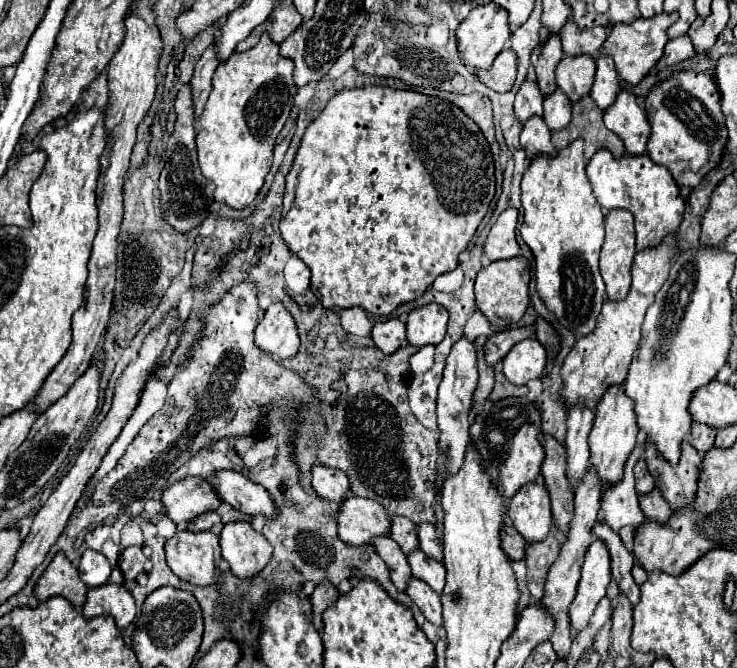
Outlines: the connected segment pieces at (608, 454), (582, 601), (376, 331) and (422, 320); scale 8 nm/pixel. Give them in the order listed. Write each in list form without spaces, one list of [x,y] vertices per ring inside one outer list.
[[[615,385],[613,389],[609,389],[603,395],[603,401],[599,401],[599,405],[595,407],[595,413],[597,413],[595,425],[589,435],[589,449],[591,449],[589,463],[591,467],[597,469],[603,483],[609,485],[613,481],[619,481],[619,477],[623,475],[623,465],[635,447],[639,427],[635,425],[633,401],[627,397],[627,393],[623,393],[623,385]]]
[[[593,541],[585,553],[585,563],[581,567],[581,579],[577,585],[577,595],[569,607],[571,629],[575,633],[589,625],[589,619],[597,603],[605,597],[607,585],[611,581],[609,571],[609,551],[603,541]]]
[[[385,319],[373,325],[371,337],[383,353],[395,353],[405,341],[405,323],[399,319]]]
[[[423,305],[413,309],[407,319],[407,341],[413,347],[423,345],[437,345],[445,337],[449,313],[443,305]]]

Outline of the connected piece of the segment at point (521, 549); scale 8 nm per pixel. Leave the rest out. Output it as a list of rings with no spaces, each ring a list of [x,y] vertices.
[[[505,519],[505,525],[501,529],[501,539],[503,539],[503,551],[507,553],[509,559],[513,561],[521,561],[525,559],[525,541],[523,535],[511,525],[509,519]]]

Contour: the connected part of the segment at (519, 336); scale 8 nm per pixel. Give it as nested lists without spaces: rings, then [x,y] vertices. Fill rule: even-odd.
[[[533,325],[493,333],[485,343],[485,359],[487,359],[487,363],[495,365],[497,361],[501,361],[511,351],[513,345],[517,345],[519,341],[529,339],[529,337],[535,337],[535,327]]]

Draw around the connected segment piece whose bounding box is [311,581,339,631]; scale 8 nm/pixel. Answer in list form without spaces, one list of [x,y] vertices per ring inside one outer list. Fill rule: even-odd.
[[[321,581],[315,587],[315,591],[311,595],[311,603],[313,603],[313,625],[315,625],[315,629],[321,631],[321,627],[323,627],[321,615],[337,599],[339,599],[339,591],[337,591],[335,585],[331,585],[331,581]]]

